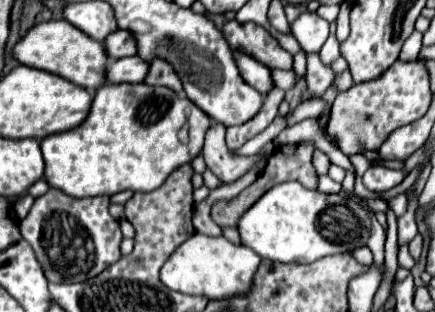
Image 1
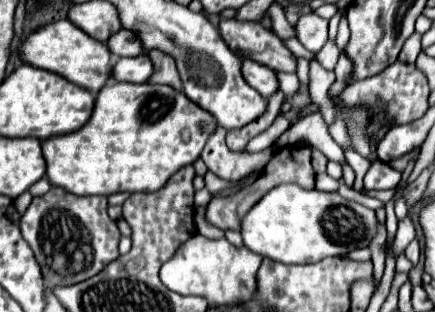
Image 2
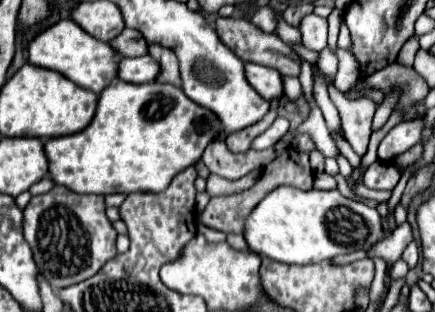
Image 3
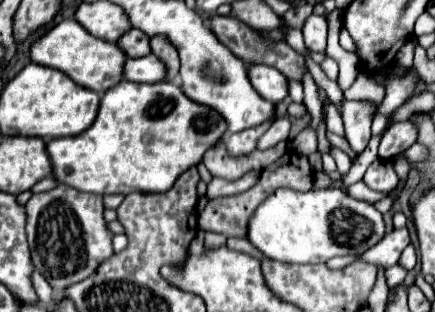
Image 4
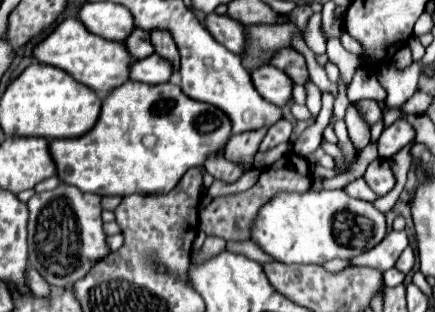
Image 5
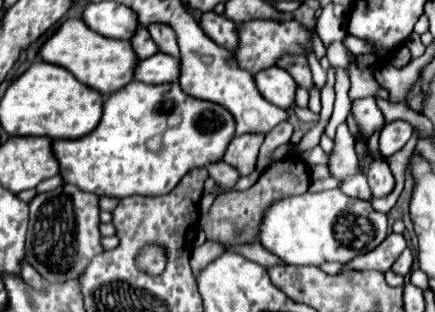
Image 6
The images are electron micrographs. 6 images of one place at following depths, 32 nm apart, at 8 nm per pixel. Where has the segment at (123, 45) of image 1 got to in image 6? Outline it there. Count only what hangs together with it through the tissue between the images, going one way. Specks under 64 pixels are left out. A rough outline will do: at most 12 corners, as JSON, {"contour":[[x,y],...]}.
{"contour":[[146,28],[130,38],[134,54],[144,60],[154,56],[156,44]]}

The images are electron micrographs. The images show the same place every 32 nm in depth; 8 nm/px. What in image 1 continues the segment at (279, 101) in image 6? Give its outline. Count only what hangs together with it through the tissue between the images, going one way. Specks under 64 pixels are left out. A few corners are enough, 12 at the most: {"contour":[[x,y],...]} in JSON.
{"contour":[[234,50],[240,76],[260,94],[272,90],[270,70]]}

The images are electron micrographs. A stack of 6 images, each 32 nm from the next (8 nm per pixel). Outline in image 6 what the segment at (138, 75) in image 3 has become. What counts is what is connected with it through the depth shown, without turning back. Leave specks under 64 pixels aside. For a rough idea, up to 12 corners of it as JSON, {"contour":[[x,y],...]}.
{"contour":[[158,52],[136,64],[134,80],[166,84],[178,60]]}

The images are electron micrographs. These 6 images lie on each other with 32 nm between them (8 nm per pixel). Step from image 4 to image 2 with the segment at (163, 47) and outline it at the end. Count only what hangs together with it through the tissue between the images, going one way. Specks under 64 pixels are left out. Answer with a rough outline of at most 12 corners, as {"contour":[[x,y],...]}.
{"contour":[[152,52],[154,72],[148,84],[182,90],[176,64],[164,52]]}

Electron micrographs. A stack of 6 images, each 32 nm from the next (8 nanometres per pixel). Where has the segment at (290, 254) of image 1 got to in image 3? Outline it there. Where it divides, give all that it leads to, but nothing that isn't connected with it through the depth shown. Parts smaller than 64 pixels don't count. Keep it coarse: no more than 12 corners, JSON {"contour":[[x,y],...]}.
{"contour":[[274,188],[244,222],[284,264],[368,250],[374,208],[338,190]]}

